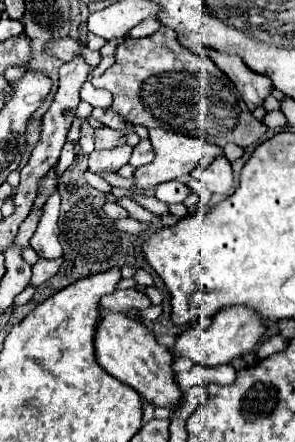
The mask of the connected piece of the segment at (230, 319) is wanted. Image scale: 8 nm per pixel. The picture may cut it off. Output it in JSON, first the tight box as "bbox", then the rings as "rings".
{"bbox":[173,306,267,366],"rings":[[[231,306],[231,308],[223,308],[221,312],[217,312],[213,316],[211,326],[207,329],[202,329],[199,325],[187,328],[177,338],[173,352],[175,352],[175,356],[191,358],[195,364],[201,364],[201,366],[219,366],[219,364],[231,362],[235,356],[243,356],[243,354],[253,352],[253,348],[257,346],[259,338],[265,334],[265,330],[267,328],[265,328],[261,316],[253,308]]]}

